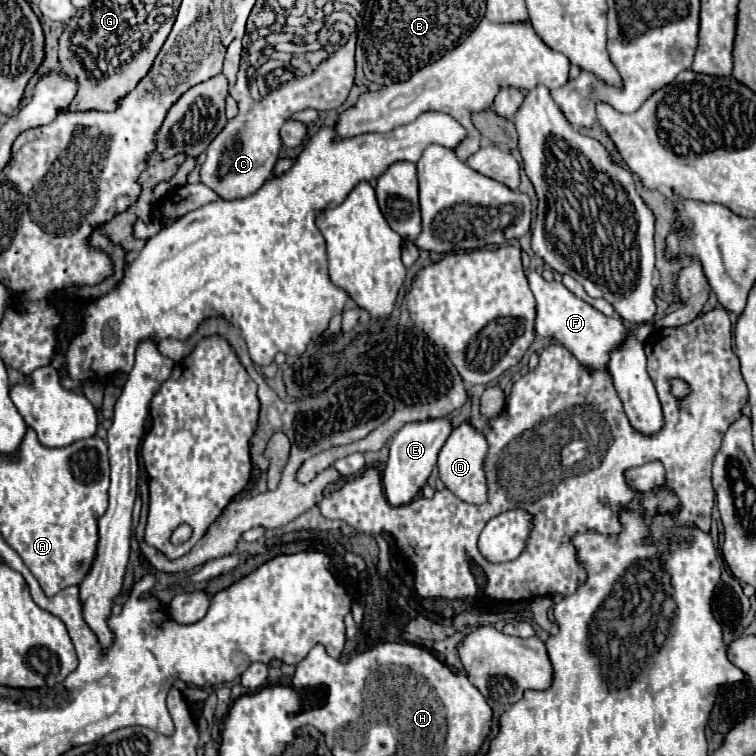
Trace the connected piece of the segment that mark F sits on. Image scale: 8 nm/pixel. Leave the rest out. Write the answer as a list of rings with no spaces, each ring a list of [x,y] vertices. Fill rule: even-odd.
[[[536,271],[528,273],[528,283],[536,297],[536,321],[534,321],[536,335],[560,341],[580,363],[584,363],[590,369],[606,369],[608,353],[616,349],[630,333],[636,333],[640,341],[646,341],[654,331],[650,325],[640,325],[638,329],[626,329],[620,319],[602,315],[598,309],[594,309],[586,301],[570,293],[560,281],[544,281],[542,275],[538,275]]]

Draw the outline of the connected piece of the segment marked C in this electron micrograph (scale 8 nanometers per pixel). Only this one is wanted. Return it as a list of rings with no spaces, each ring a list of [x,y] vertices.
[[[353,33],[342,49],[322,61],[310,75],[294,77],[292,81],[282,84],[278,91],[268,93],[268,97],[262,97],[260,101],[254,101],[250,95],[246,72],[249,62],[241,61],[236,85],[230,89],[230,95],[236,99],[240,113],[238,117],[228,121],[220,135],[208,145],[206,161],[200,167],[200,181],[224,201],[244,199],[256,193],[264,185],[264,181],[270,179],[272,169],[278,161],[278,151],[282,147],[280,127],[286,123],[286,119],[292,113],[304,109],[338,109],[346,101],[354,85],[356,42],[357,34]]]

